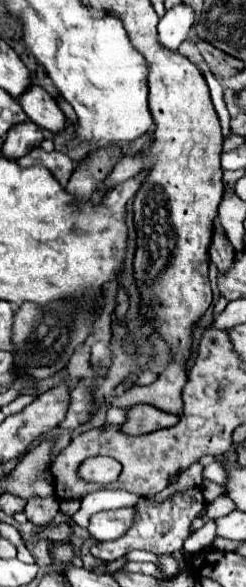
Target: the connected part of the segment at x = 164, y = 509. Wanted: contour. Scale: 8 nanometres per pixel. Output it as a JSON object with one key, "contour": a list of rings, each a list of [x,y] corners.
{"contour":[[[195,488],[191,491],[178,493],[164,503],[152,503],[150,499],[140,499],[136,507],[138,507],[138,517],[136,517],[134,525],[130,527],[130,531],[124,533],[120,539],[114,539],[108,543],[96,543],[92,547],[94,557],[100,557],[104,561],[114,561],[132,549],[144,549],[144,551],[152,551],[156,555],[160,555],[160,553],[170,555],[170,553],[182,551],[182,543],[192,533],[192,521],[204,509],[204,497],[201,489]]]}

